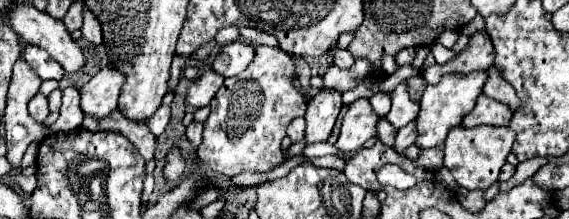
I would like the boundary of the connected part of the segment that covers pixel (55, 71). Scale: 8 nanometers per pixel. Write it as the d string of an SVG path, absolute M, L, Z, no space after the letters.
M27 44L23 48L23 58L37 72L37 76L41 76L41 80L61 80L63 78L63 68L43 48Z

